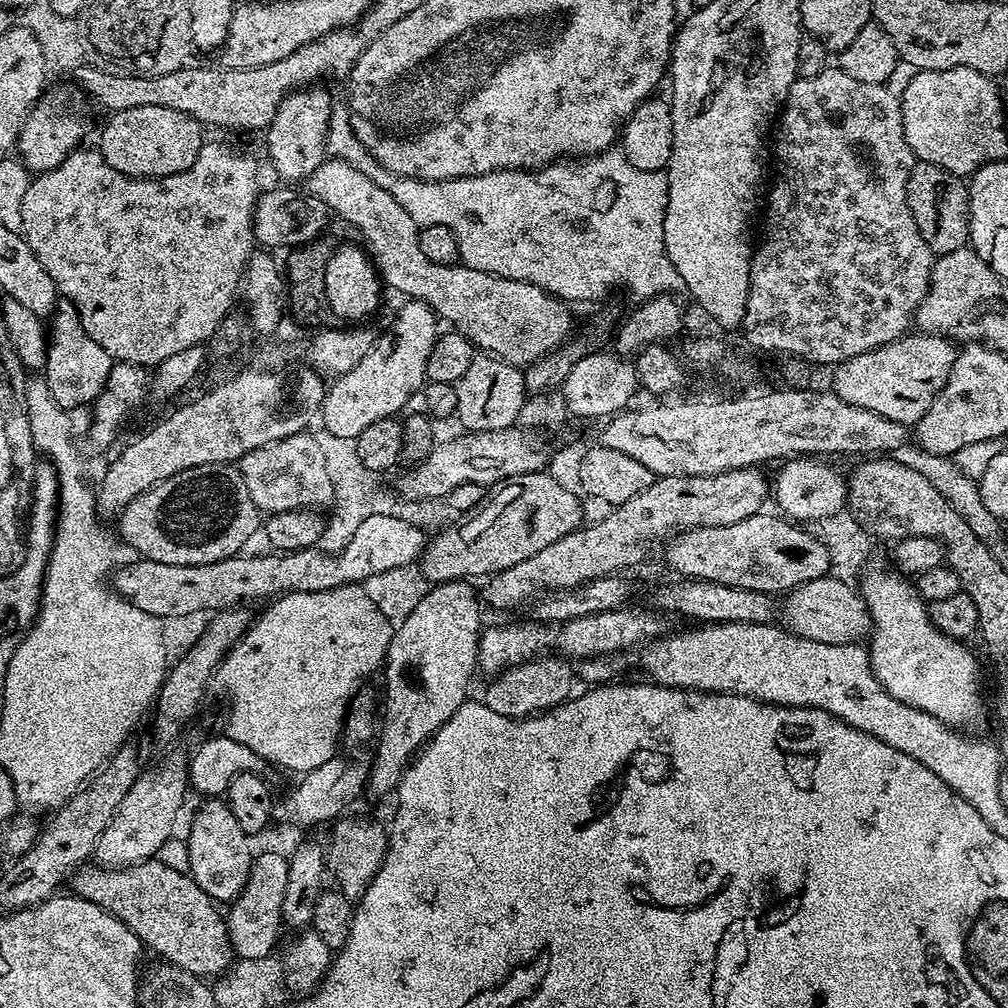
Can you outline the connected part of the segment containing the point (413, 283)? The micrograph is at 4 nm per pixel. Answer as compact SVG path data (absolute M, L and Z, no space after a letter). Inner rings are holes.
M325 158L318 170L308 176L306 187L307 195L317 196L323 204L328 205L329 213L336 215L337 212L346 223L353 224L364 235L366 251L381 281L387 287L389 284L394 291L401 292L404 298L420 300L423 304L430 305L443 323L445 320L448 326L464 335L481 353L496 356L499 360L523 370L529 364L539 364L545 356L551 356L569 343L572 312L565 301L545 292L529 280L508 280L504 276L495 276L493 272L467 268L459 262L451 266L438 266L438 262L430 262L430 258L422 254L422 246L418 246L420 228L414 218L410 218L410 214L402 210L402 205L396 201L394 194L382 190L378 182L366 178L366 174L350 166L350 162Z

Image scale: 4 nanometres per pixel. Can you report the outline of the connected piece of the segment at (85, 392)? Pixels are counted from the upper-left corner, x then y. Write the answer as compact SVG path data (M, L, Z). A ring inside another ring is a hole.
M65 300L57 303L56 311L53 312L50 320L48 337L48 354L44 367L44 375L47 378L47 386L50 388L51 397L60 406L69 410L75 410L75 408L84 404L91 405L100 396L100 393L103 392L105 382L108 381L109 372L114 363L112 356L108 355L106 350L103 350L98 342L90 338L86 330L82 327L75 306Z

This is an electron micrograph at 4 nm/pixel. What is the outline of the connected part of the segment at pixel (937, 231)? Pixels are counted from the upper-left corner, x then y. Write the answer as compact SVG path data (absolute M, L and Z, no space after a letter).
M916 163L908 174L908 205L922 238L926 238L926 246L936 256L945 256L969 243L968 184L961 177L933 164Z

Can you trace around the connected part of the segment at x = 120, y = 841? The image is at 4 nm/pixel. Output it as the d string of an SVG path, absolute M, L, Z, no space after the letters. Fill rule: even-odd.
M172 752L157 768L141 771L139 778L130 786L126 798L118 802L114 818L102 830L96 843L94 860L101 868L128 868L151 860L159 853L160 847L173 839L172 827L176 815L184 804L184 795L189 795L188 760L180 752Z

